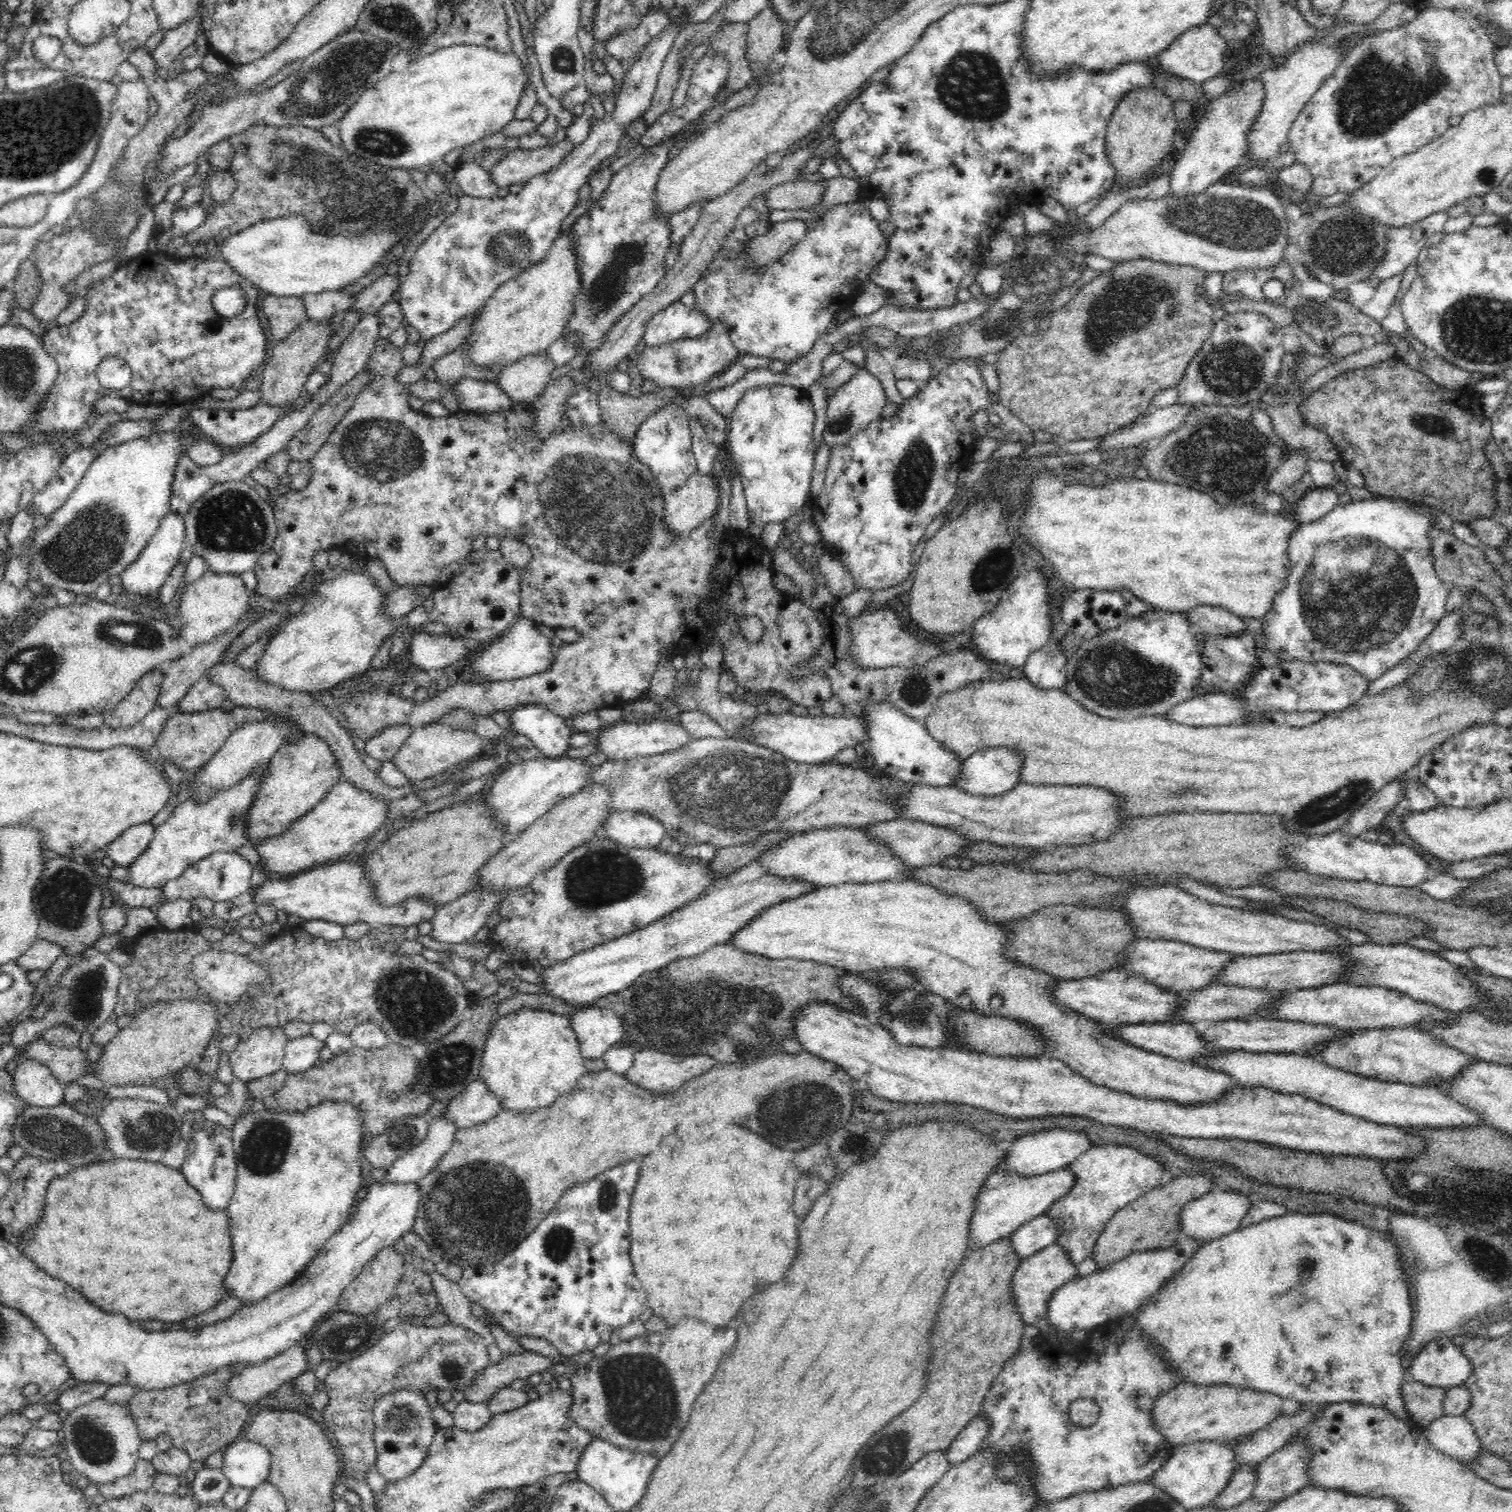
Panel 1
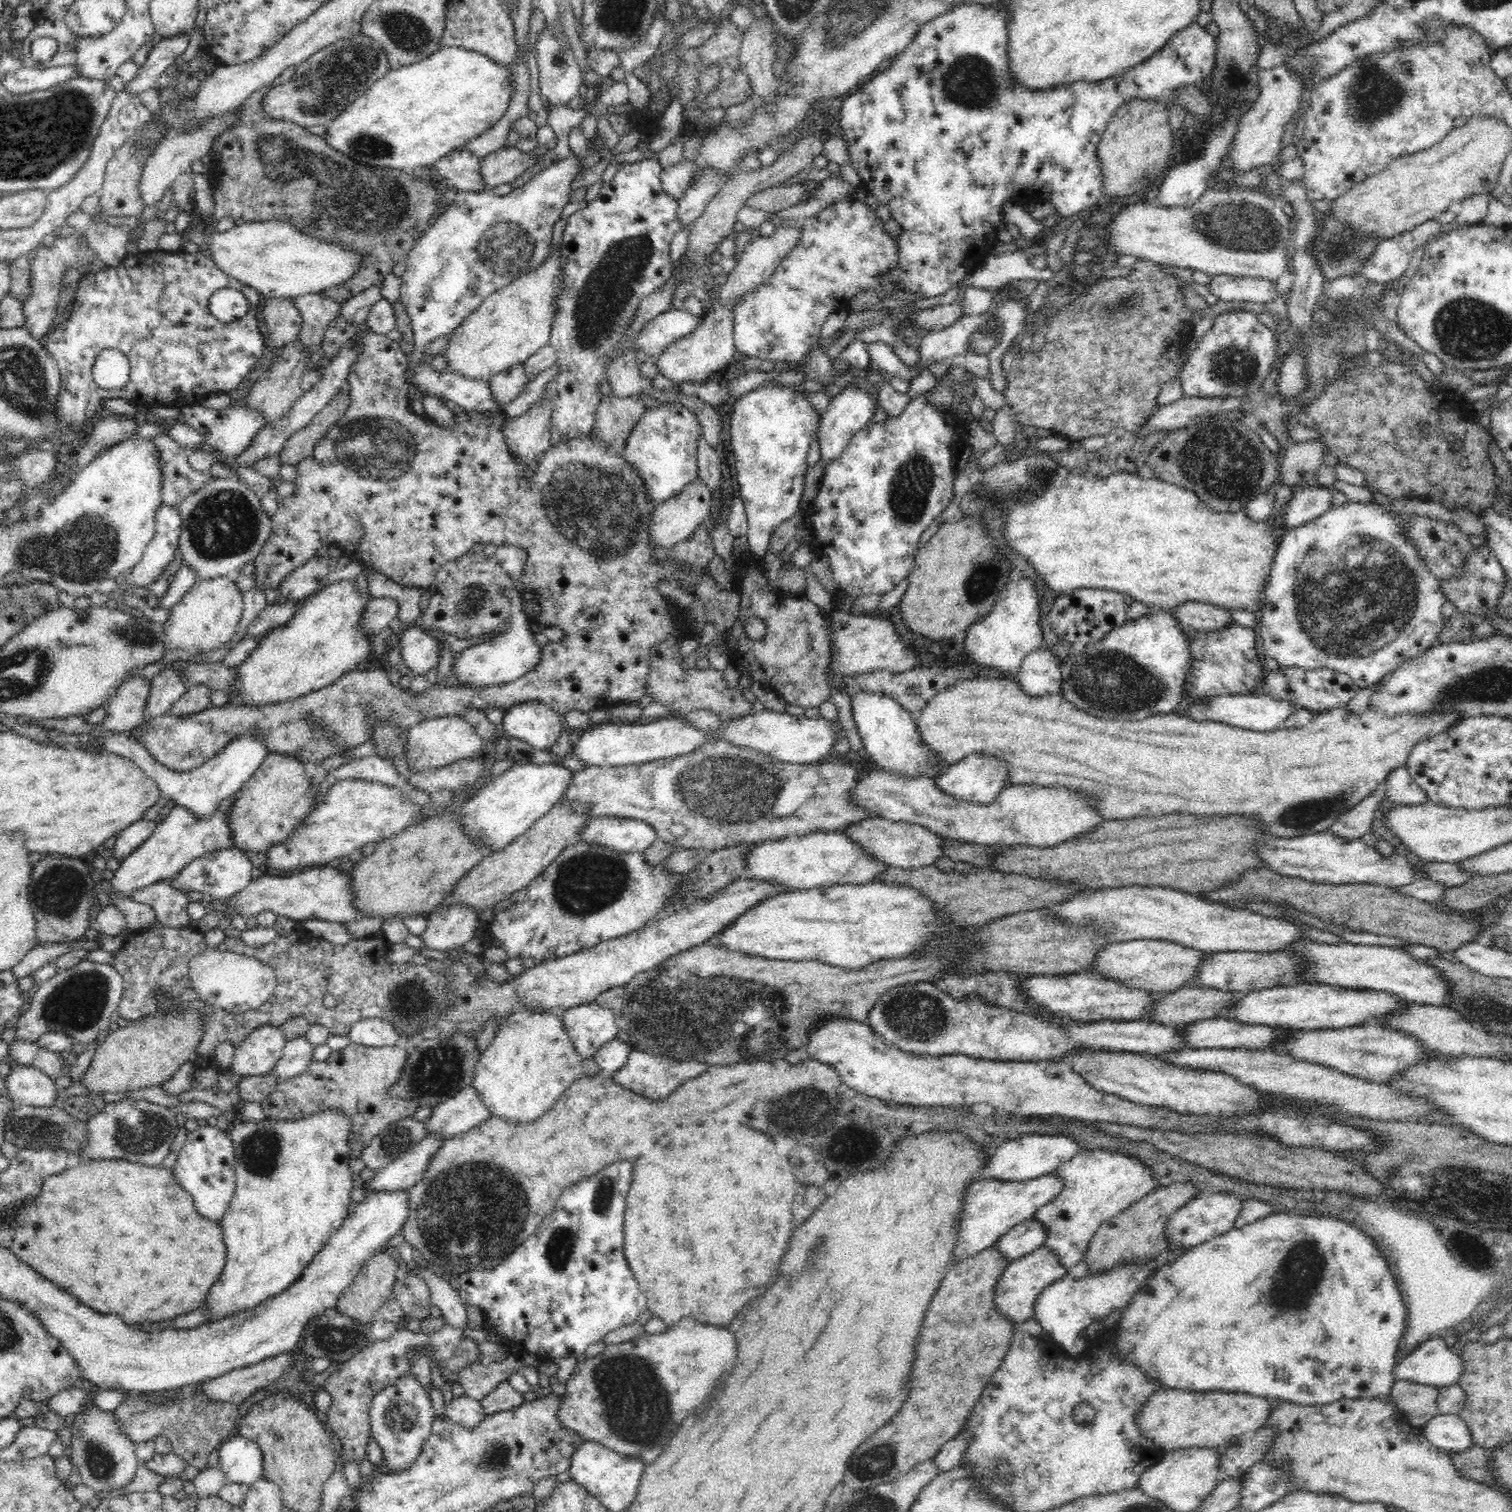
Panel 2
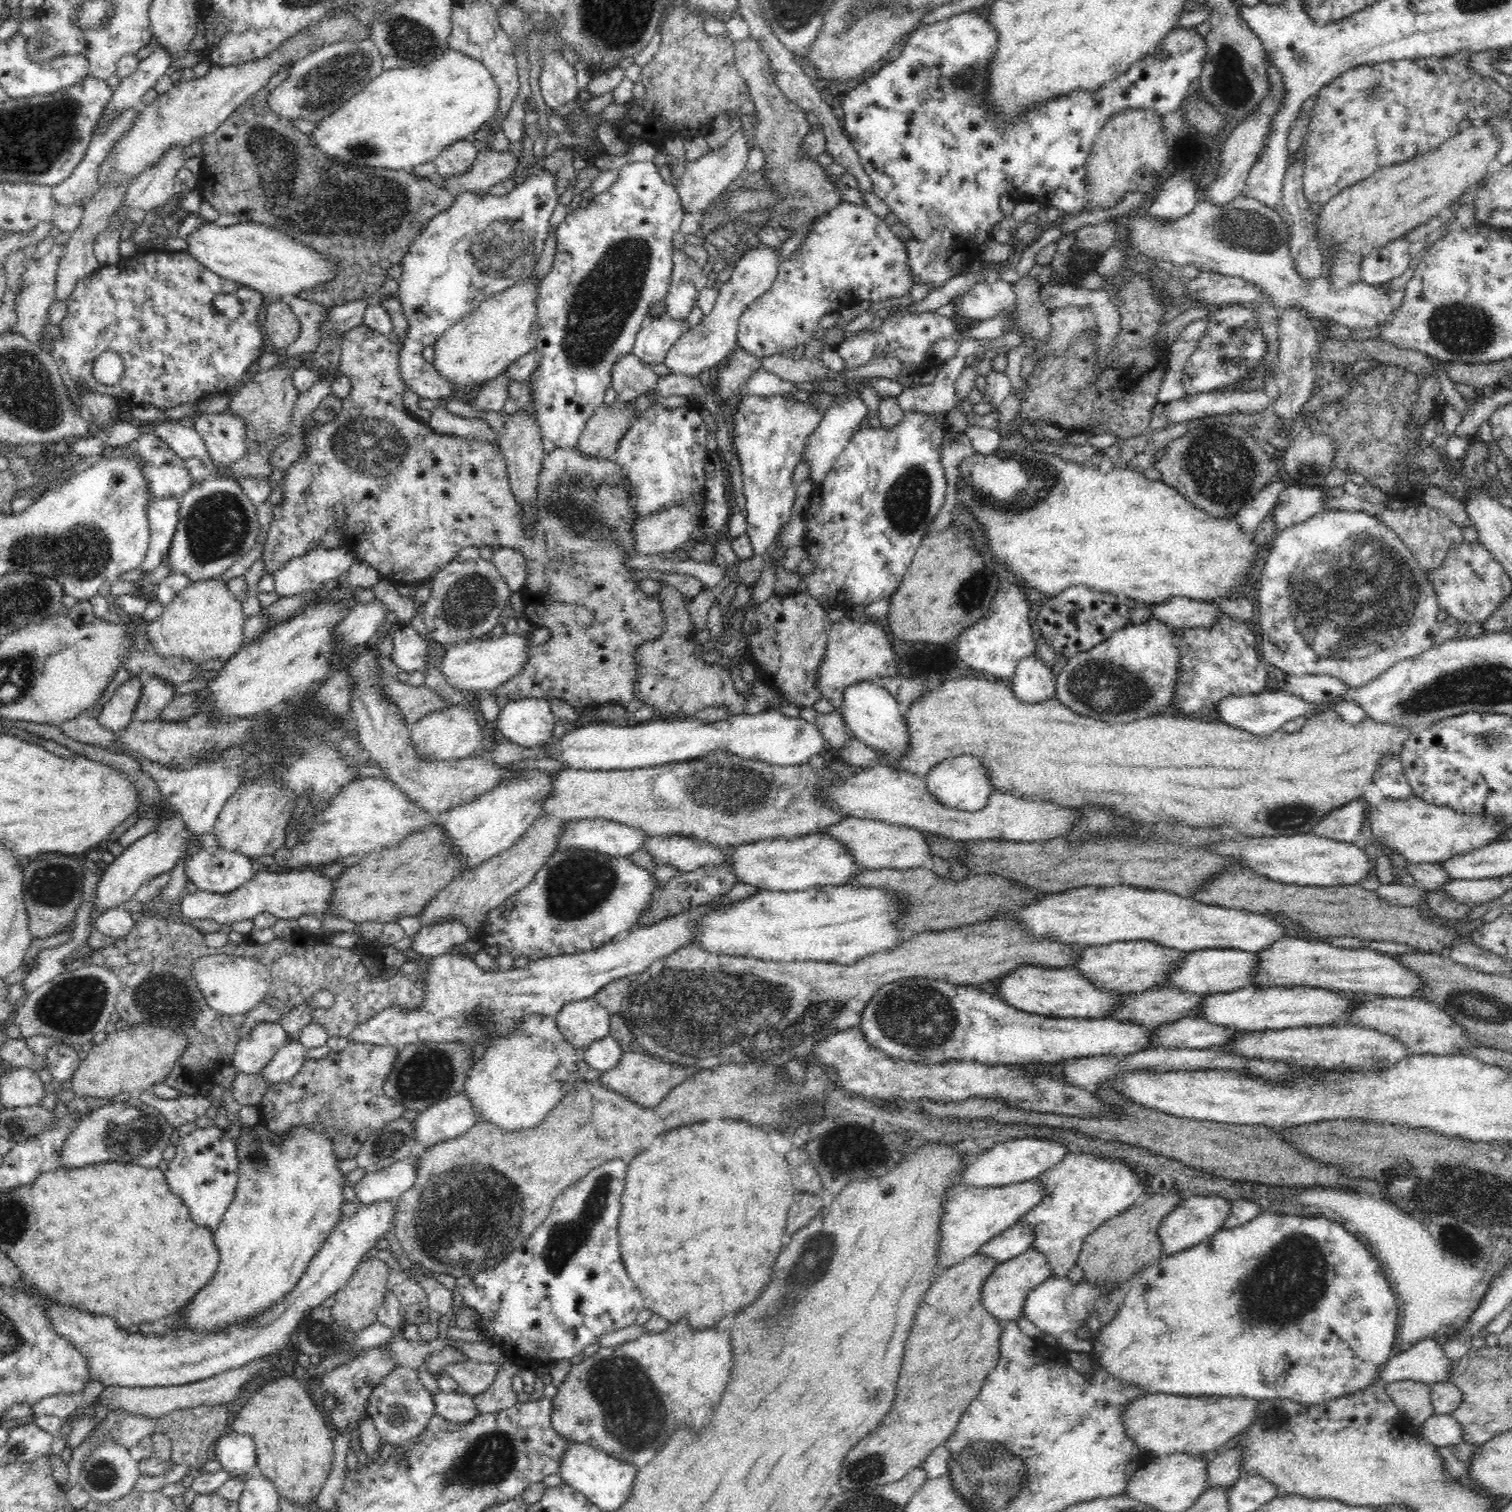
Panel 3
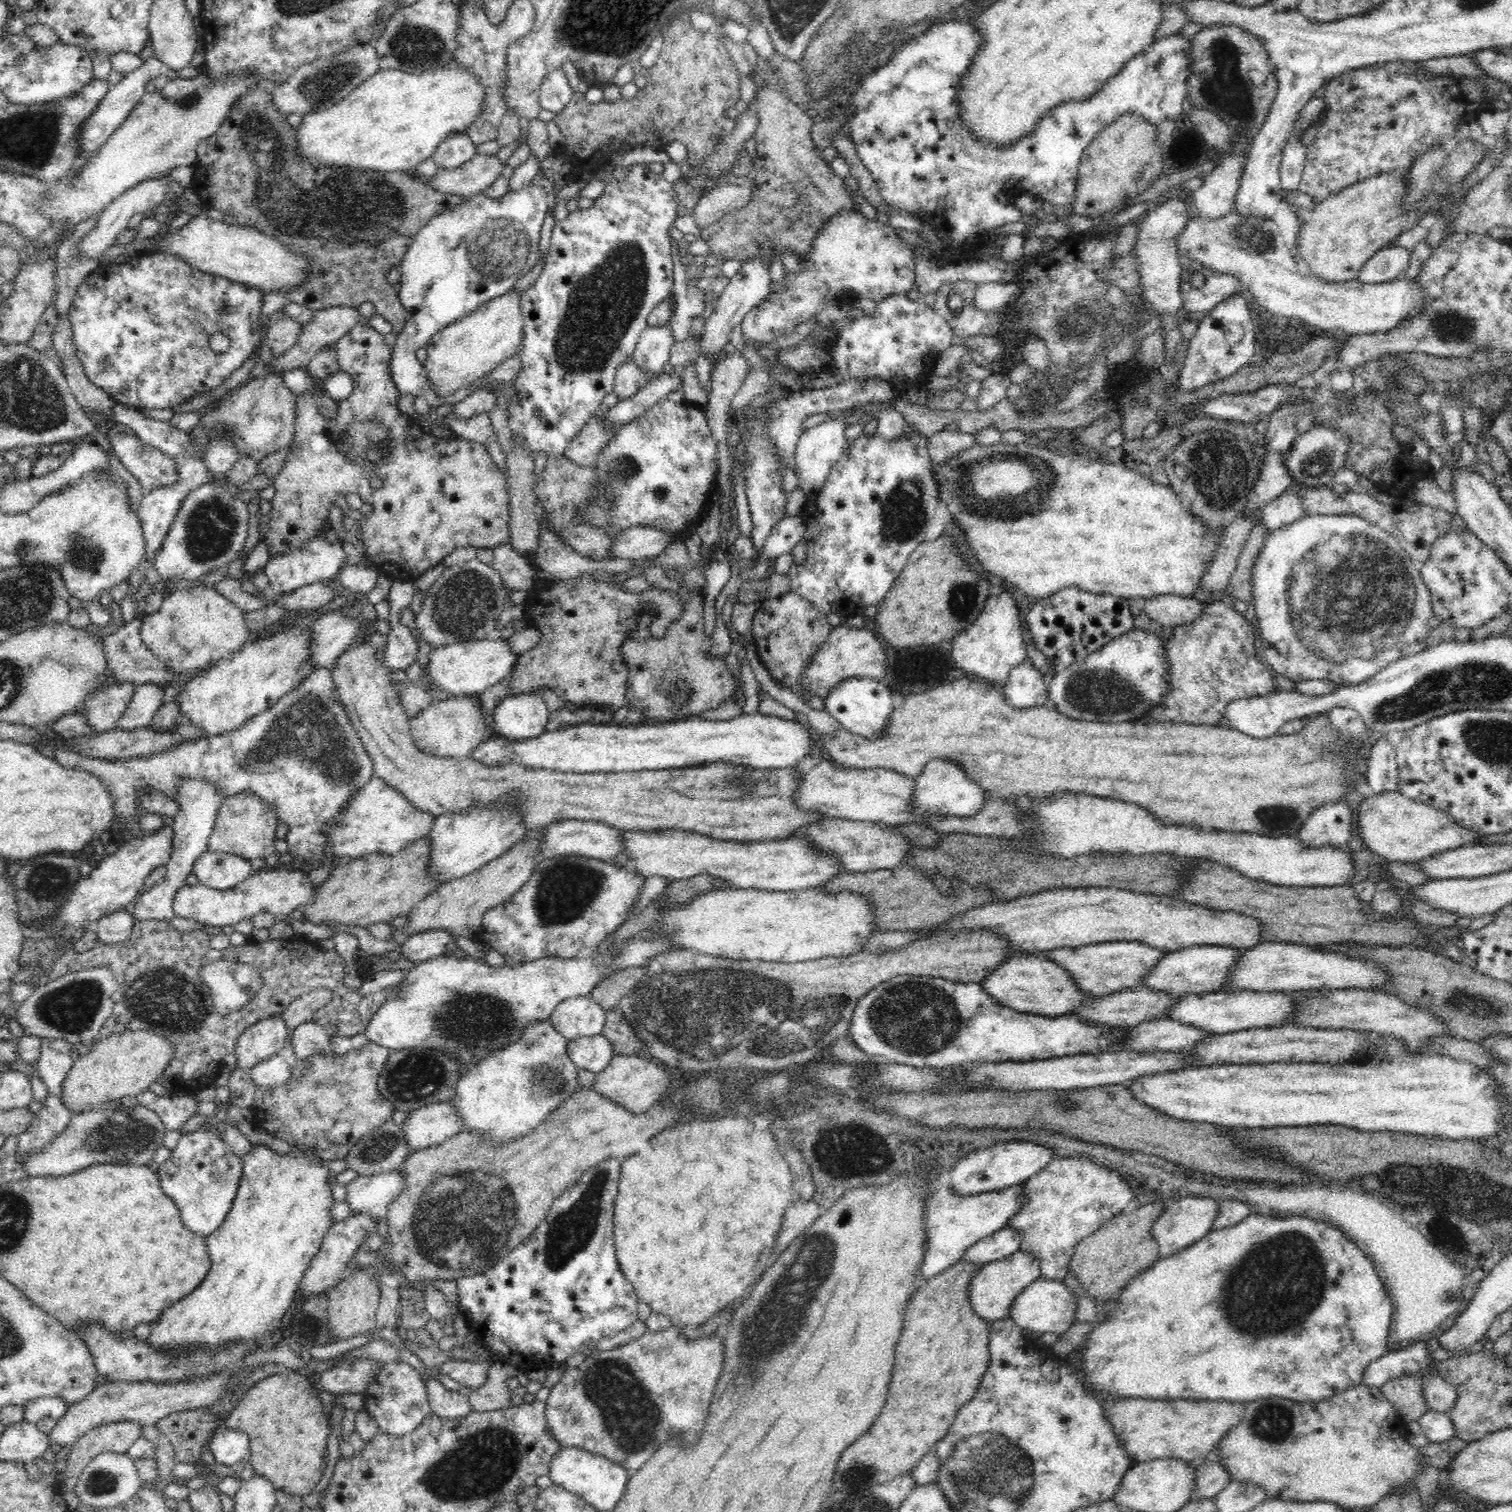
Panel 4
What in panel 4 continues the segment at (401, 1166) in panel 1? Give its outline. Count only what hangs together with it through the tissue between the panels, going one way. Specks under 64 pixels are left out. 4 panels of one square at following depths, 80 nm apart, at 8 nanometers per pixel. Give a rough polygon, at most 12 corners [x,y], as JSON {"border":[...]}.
{"border":[[399,1169],[346,1186],[352,1215],[386,1209],[403,1190]]}

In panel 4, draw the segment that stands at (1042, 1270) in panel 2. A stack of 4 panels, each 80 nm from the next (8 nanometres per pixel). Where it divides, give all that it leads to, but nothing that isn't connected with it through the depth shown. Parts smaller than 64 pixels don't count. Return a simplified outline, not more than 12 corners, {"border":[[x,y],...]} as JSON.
{"border":[[1028,1252],[983,1263],[968,1286],[974,1314],[1009,1318],[1016,1295],[1042,1279]]}

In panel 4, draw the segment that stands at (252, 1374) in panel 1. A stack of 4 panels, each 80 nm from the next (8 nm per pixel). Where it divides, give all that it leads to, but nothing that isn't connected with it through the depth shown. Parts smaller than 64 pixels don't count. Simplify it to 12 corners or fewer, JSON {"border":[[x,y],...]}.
{"border":[[229,1369],[192,1382],[107,1381],[72,1403],[47,1435],[73,1445],[88,1430],[155,1425],[212,1405]]}

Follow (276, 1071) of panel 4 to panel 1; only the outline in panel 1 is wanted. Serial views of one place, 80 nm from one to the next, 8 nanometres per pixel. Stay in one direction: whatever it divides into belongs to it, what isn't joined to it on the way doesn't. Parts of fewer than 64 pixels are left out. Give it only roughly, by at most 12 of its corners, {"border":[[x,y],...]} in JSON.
{"border":[[289,1040],[281,1069],[290,1075],[318,1062],[325,1041]]}

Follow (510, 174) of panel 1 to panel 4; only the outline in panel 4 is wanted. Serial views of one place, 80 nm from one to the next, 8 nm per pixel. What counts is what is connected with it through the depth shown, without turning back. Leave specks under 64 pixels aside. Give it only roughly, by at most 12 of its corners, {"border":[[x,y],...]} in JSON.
{"border":[[476,153],[425,179],[442,194],[482,193],[502,174],[496,155]]}

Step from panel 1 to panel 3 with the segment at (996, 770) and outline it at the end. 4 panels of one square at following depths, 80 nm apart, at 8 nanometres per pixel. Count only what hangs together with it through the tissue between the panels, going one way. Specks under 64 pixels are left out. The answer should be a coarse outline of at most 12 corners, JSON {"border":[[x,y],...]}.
{"border":[[976,758],[942,760],[926,774],[942,805],[975,812],[994,794]]}

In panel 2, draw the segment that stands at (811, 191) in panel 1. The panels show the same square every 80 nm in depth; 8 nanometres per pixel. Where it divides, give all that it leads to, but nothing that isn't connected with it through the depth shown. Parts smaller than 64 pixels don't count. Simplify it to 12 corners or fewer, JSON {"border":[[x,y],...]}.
{"border":[[803,183],[752,193],[745,206],[776,214],[810,200]]}

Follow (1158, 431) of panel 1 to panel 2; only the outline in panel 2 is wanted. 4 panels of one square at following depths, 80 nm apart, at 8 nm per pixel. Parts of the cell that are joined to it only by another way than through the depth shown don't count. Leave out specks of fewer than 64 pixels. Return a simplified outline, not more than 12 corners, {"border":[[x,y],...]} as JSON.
{"border":[[1182,398],[1158,406],[1142,431],[1182,429],[1194,416],[1220,412],[1224,398]]}

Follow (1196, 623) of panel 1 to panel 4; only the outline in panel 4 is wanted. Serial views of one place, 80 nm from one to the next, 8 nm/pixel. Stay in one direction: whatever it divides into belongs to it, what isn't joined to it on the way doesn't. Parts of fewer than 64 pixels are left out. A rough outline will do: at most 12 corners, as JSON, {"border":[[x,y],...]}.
{"border":[[1191,596],[1142,599],[1154,626],[1195,621],[1202,601]]}

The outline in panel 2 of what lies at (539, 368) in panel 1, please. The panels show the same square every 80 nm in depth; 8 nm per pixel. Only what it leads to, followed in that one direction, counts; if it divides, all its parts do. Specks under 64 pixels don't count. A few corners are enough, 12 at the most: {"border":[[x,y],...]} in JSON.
{"border":[[523,363],[490,380],[492,401],[500,405],[518,398],[530,376]]}

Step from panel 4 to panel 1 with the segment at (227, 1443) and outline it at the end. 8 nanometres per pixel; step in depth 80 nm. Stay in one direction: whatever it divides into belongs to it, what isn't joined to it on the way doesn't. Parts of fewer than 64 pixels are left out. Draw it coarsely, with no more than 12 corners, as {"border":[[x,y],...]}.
{"border":[[238,1438],[224,1448],[221,1469],[250,1490],[268,1481],[270,1452]]}

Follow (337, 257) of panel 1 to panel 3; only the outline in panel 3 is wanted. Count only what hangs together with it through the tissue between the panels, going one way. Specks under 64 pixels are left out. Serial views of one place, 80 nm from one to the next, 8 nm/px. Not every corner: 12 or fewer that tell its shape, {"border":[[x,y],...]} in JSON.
{"border":[[203,221],[187,252],[264,298],[332,282],[338,263],[266,224]]}

